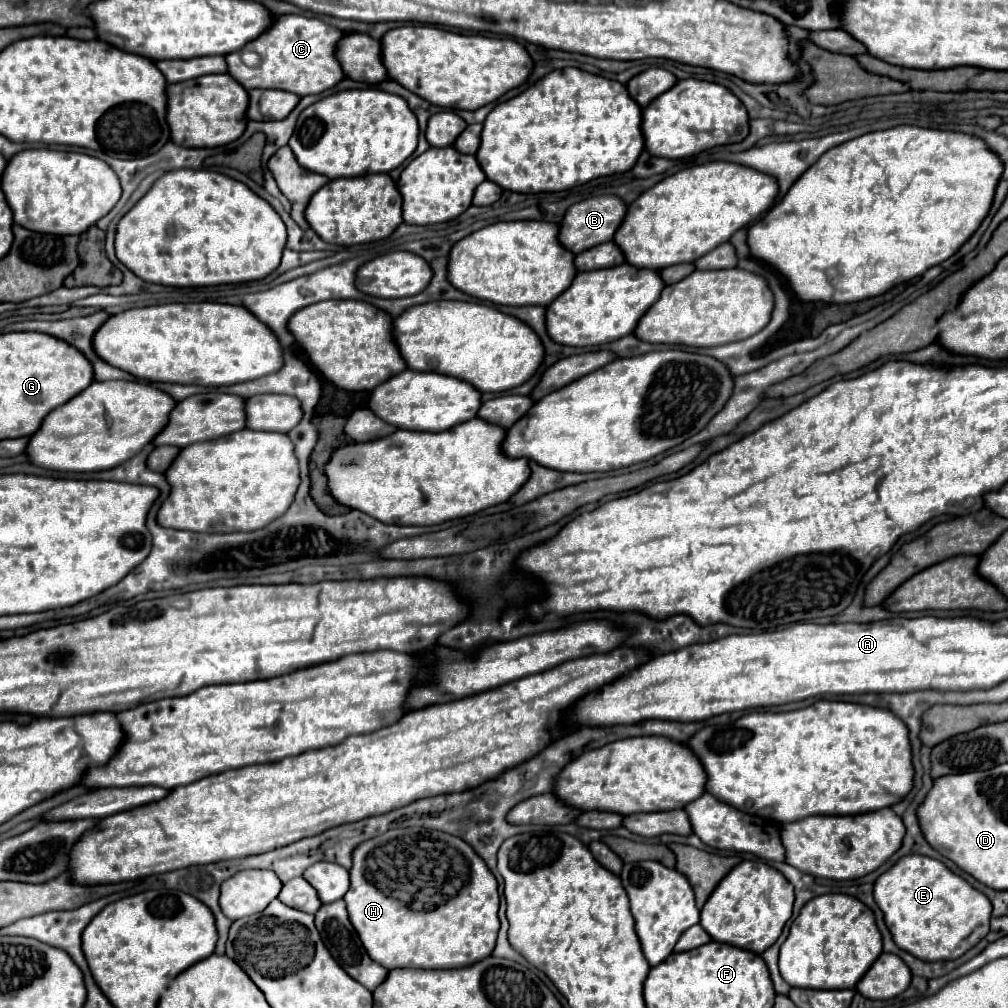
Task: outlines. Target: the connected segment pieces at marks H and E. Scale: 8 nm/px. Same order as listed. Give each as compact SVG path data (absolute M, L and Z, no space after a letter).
M416 827L392 829L386 835L358 845L352 857L354 867L350 869L350 889L344 901L348 905L350 923L376 963L382 963L386 969L456 969L492 955L500 929L498 883L468 843L442 831Z
M906 855L874 883L874 899L884 913L894 943L926 961L958 959L990 931L990 901L946 865L924 855Z

